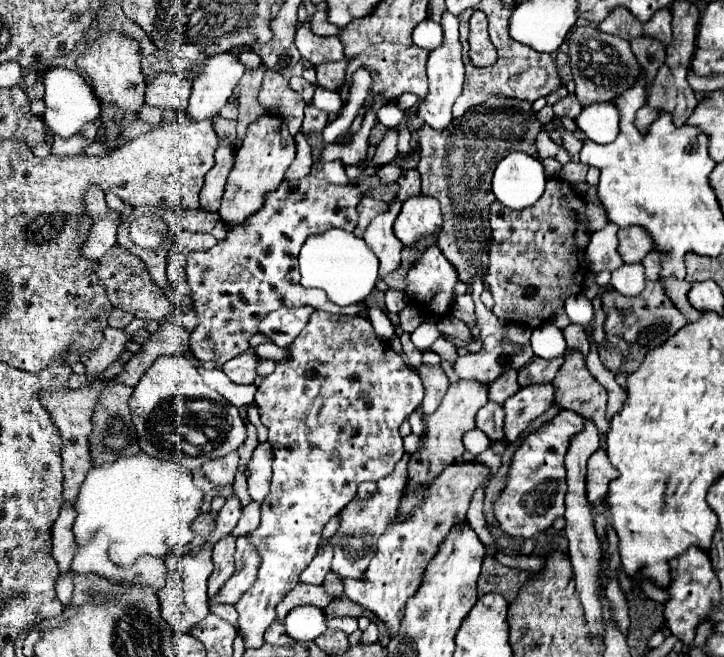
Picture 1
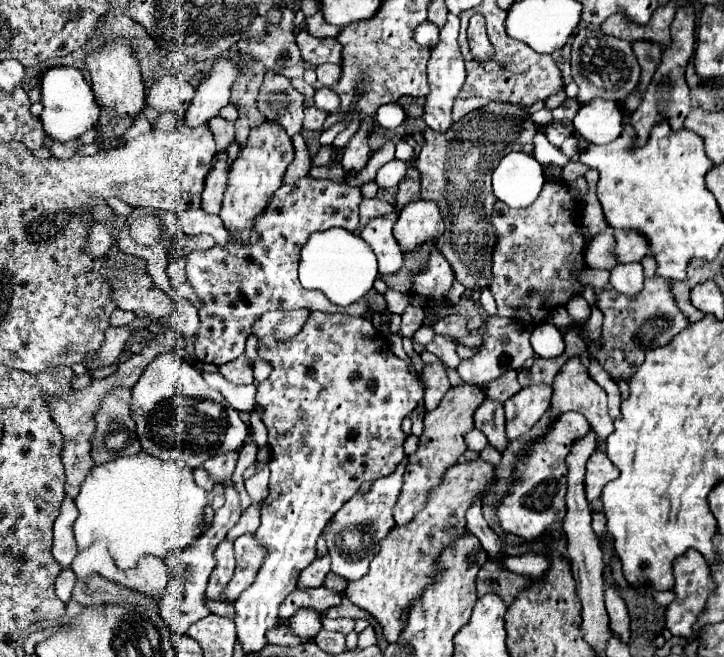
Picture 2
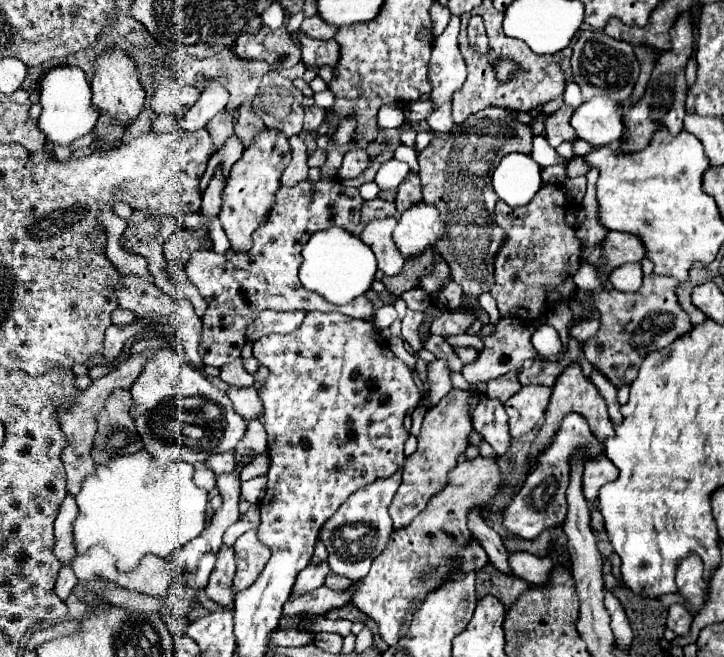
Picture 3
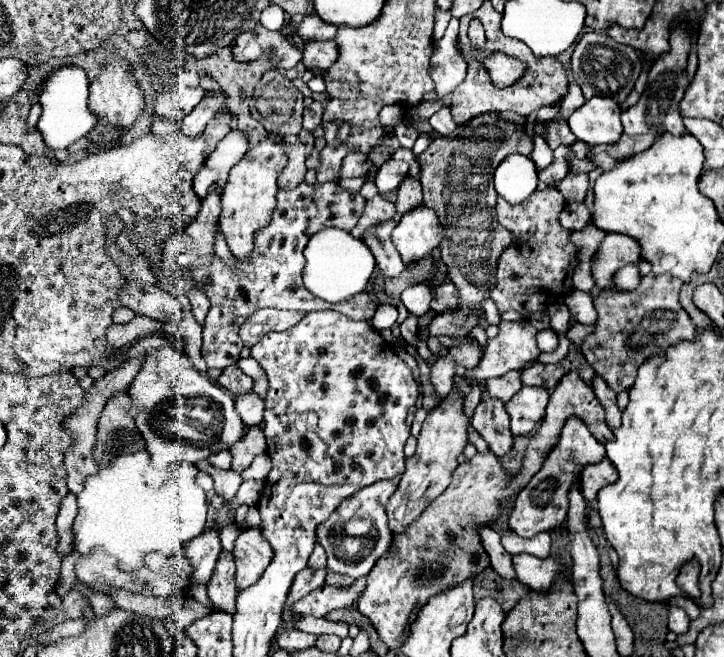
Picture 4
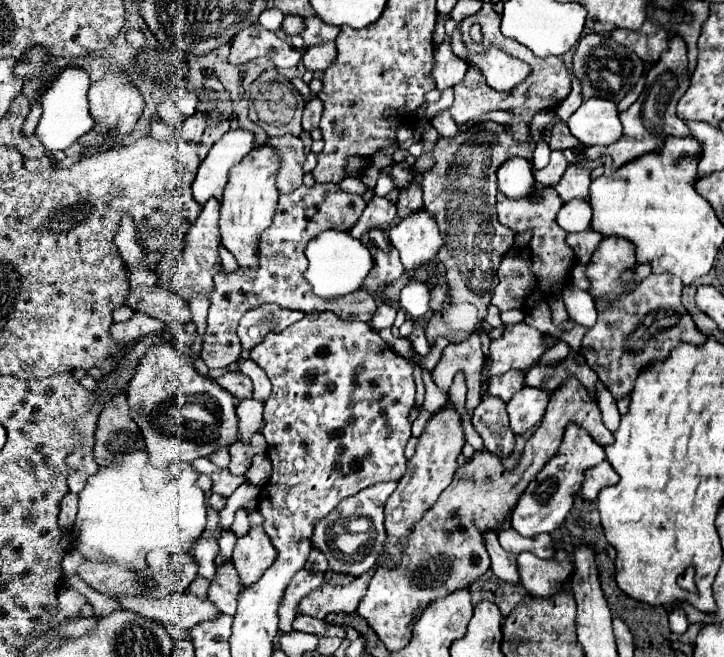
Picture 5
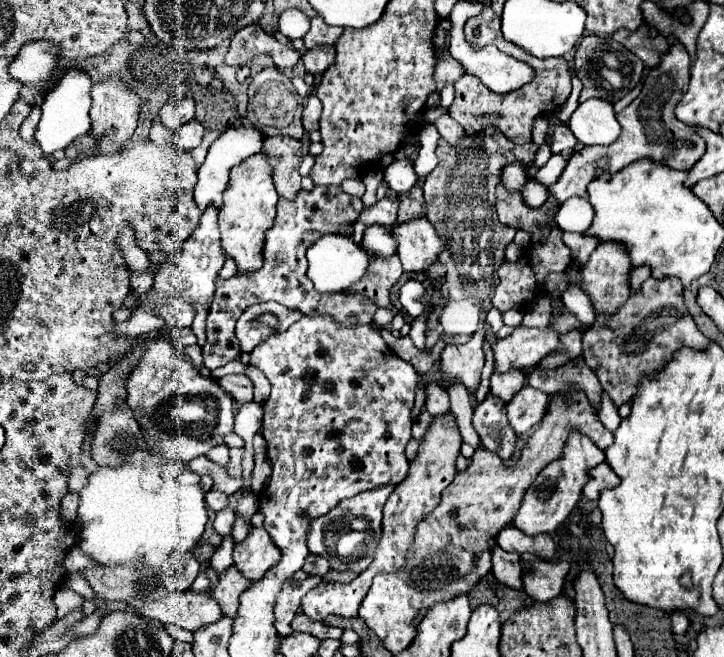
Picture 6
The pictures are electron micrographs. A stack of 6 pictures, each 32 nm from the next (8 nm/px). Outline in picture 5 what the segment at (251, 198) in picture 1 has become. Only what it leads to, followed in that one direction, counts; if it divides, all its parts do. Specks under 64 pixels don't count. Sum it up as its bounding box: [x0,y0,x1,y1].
[220,146,280,268]

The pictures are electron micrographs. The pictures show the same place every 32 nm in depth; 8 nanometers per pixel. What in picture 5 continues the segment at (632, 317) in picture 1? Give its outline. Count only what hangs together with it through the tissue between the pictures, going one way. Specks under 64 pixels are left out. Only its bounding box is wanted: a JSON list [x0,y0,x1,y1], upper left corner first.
[582,274,706,400]

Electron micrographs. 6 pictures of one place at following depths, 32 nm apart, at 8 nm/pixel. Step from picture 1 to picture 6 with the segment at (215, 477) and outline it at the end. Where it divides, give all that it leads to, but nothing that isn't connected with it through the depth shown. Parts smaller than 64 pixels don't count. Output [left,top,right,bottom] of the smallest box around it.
[206,446,228,466]

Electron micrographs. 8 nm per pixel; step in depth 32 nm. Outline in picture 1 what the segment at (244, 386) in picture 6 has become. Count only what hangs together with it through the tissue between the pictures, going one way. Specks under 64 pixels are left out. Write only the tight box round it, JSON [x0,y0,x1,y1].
[220,350,258,384]

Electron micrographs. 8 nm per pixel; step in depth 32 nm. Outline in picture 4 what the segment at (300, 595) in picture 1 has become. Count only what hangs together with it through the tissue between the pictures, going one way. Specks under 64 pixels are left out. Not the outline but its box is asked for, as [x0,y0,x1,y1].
[294,576,368,618]

